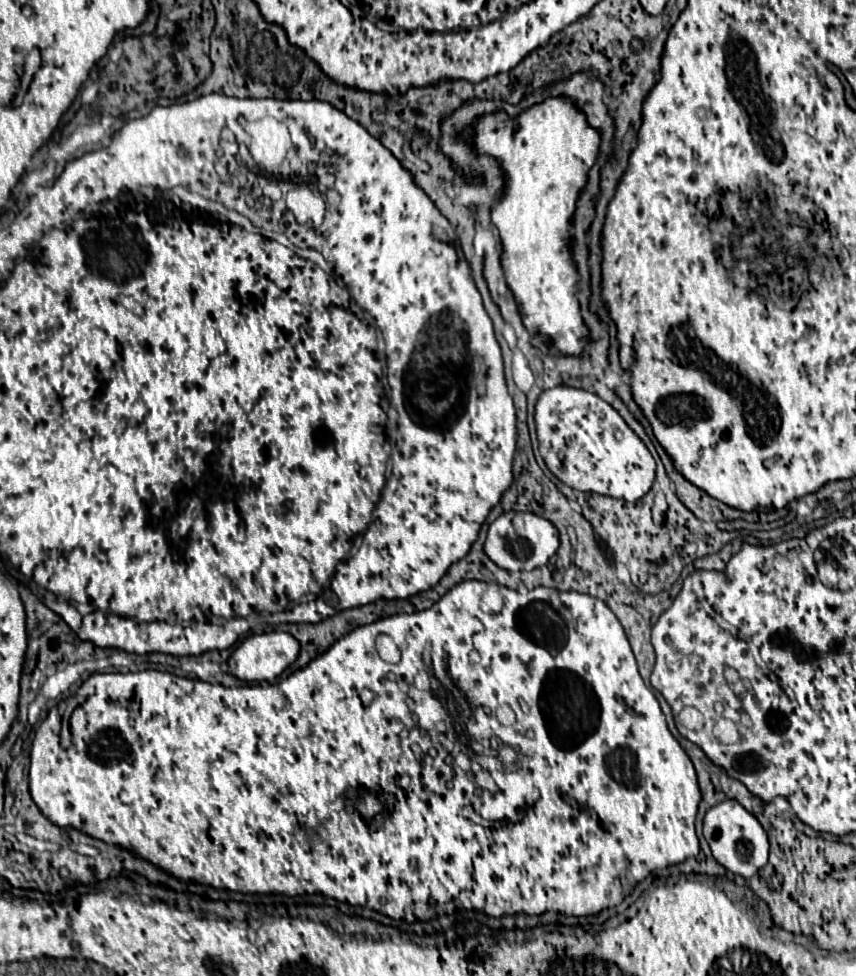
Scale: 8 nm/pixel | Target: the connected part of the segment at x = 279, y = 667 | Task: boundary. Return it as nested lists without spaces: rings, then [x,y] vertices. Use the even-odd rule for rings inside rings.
[[[268,632],[258,636],[248,636],[228,658],[228,672],[234,674],[240,680],[248,682],[262,682],[262,680],[274,680],[280,676],[300,654],[300,642],[288,634],[288,632]]]

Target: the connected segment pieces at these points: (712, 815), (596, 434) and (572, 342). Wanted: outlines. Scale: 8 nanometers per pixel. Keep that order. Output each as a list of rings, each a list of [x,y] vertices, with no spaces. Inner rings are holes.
[[[724,800],[712,806],[704,816],[704,838],[710,844],[712,856],[730,872],[744,878],[754,876],[768,862],[768,836],[754,814],[738,800]]]
[[[570,386],[544,390],[536,402],[536,430],[548,470],[564,484],[626,502],[636,502],[650,492],[656,478],[650,450],[624,418],[596,394]]]
[[[568,96],[546,98],[540,104],[520,112],[510,118],[504,110],[488,112],[476,116],[474,134],[464,136],[456,134],[456,140],[464,140],[472,154],[502,158],[500,170],[504,178],[504,186],[500,188],[498,200],[490,206],[490,220],[496,226],[502,240],[502,256],[500,266],[504,272],[504,280],[508,288],[514,292],[514,300],[518,304],[522,324],[532,334],[532,344],[542,350],[542,354],[554,356],[586,356],[586,346],[590,342],[590,330],[580,314],[578,300],[578,268],[572,260],[572,224],[576,214],[576,202],[588,184],[588,178],[582,180],[582,174],[588,176],[588,170],[596,164],[600,152],[600,130],[590,126],[588,116],[576,106],[576,102]]]

